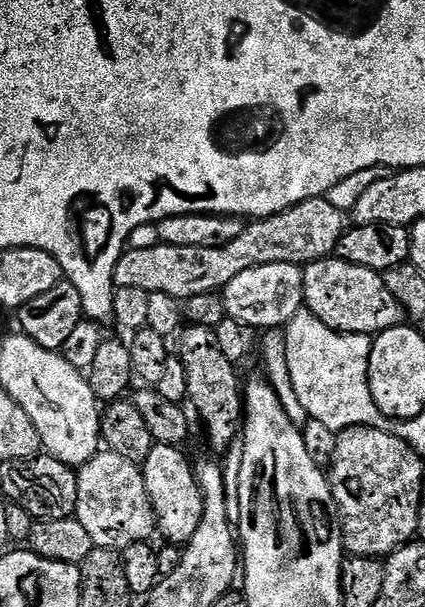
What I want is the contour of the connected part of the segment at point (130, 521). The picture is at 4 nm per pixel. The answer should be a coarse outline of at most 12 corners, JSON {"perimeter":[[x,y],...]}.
{"perimeter":[[102,449],[77,470],[75,517],[96,549],[149,542],[140,465]]}

